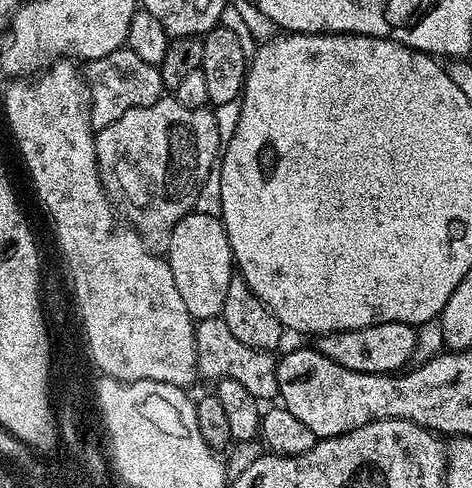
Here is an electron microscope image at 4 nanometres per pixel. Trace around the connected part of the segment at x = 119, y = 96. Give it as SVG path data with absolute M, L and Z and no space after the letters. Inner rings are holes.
M128 46L116 48L111 54L98 60L90 60L84 68L83 84L87 89L87 115L94 129L111 126L111 122L123 118L127 110L151 106L156 100L162 99L160 67L143 62L143 58L139 58L139 54L135 54Z

